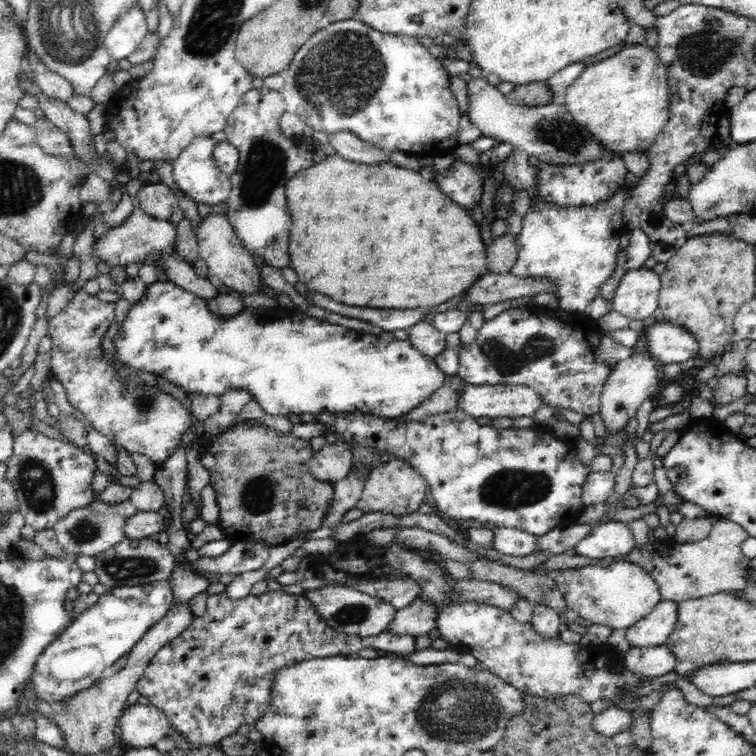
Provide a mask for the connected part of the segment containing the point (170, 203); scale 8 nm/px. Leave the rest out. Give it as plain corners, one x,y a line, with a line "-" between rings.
159,181
144,184
137,198
142,210
157,219
168,220
178,208
178,199
173,190

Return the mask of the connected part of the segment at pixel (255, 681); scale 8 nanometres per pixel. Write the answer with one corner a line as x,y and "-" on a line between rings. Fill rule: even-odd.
281,590
275,592
266,592
261,596
246,596
242,600
231,600
225,592
222,594
212,594
209,596
206,602
206,612
198,617
194,617
194,620
178,635
176,638
171,639
166,646
163,646
156,654
151,658
150,665
143,672
142,678
136,684
136,689
142,696
146,696
149,700
149,704
163,710
170,723
171,733
181,734
186,738
190,747
199,746
202,743
217,743
222,738
229,737
236,733
236,730
243,724
248,724
249,727
254,725
254,722
258,720
267,708
269,703
269,686
272,684
272,676
275,672
278,672
280,668
286,667
296,662
302,662
310,658
328,658
334,655
342,655
347,657
358,657
358,652
362,648
373,648
376,651
391,652
396,656
410,655
416,652
414,649
414,642
416,637
414,636
398,636
391,632
380,633
373,637
362,638
359,636
350,636
349,634
340,633
328,626
325,623
325,619
321,618
314,609
314,604
310,603
309,599
306,599
304,594
302,595
290,595
282,592

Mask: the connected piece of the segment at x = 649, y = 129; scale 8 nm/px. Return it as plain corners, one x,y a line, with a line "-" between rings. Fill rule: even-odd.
644,42
636,46
626,46
610,58
588,65
567,89
563,103
575,122
586,128
594,140
608,150
623,153
645,152
654,144
655,138
668,123
669,100
666,68
658,57
657,48
649,48

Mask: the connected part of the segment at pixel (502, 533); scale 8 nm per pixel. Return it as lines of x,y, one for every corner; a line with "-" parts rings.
506,526
497,527
494,530
492,546
500,554
507,556
528,556
537,549
538,537
532,537
522,530
507,528

